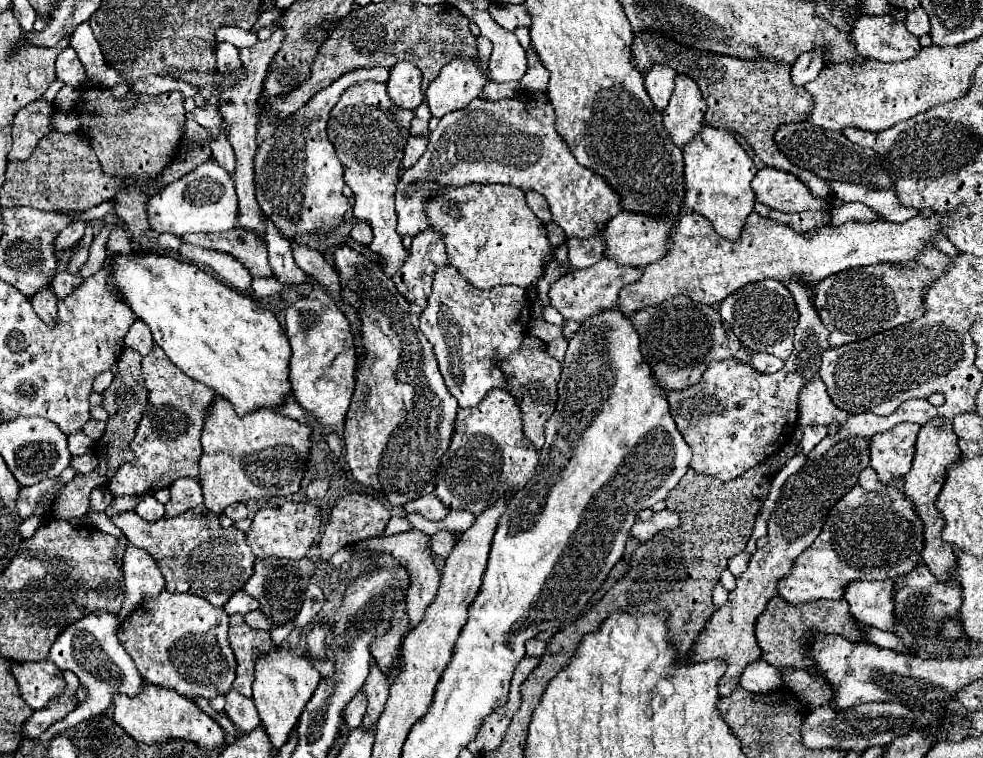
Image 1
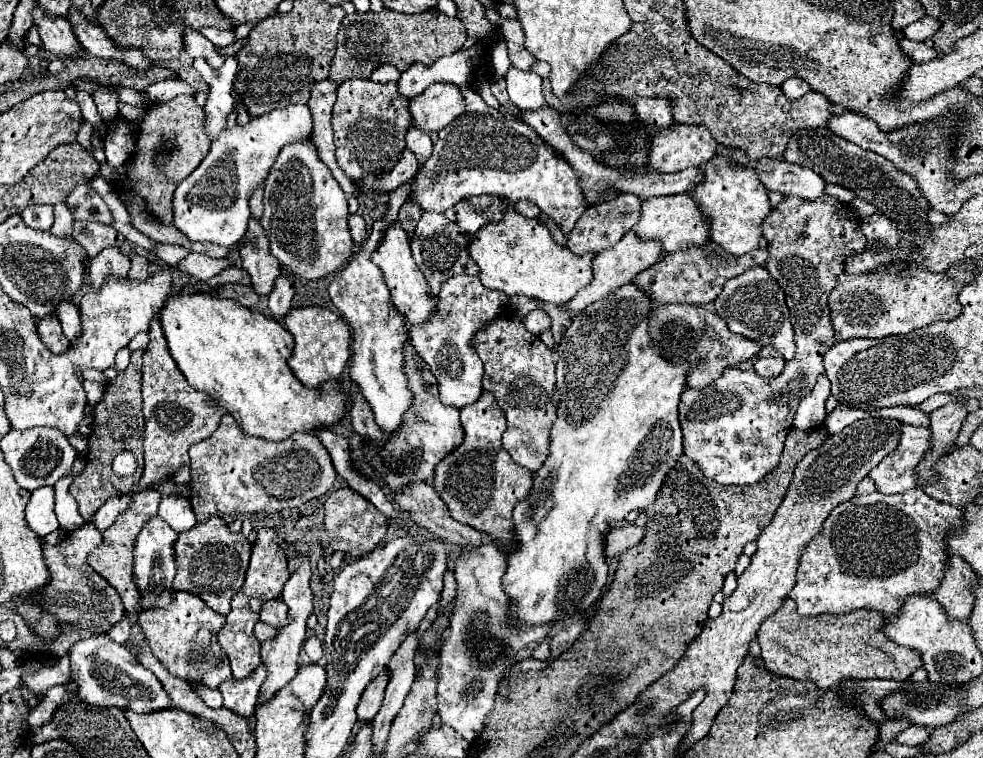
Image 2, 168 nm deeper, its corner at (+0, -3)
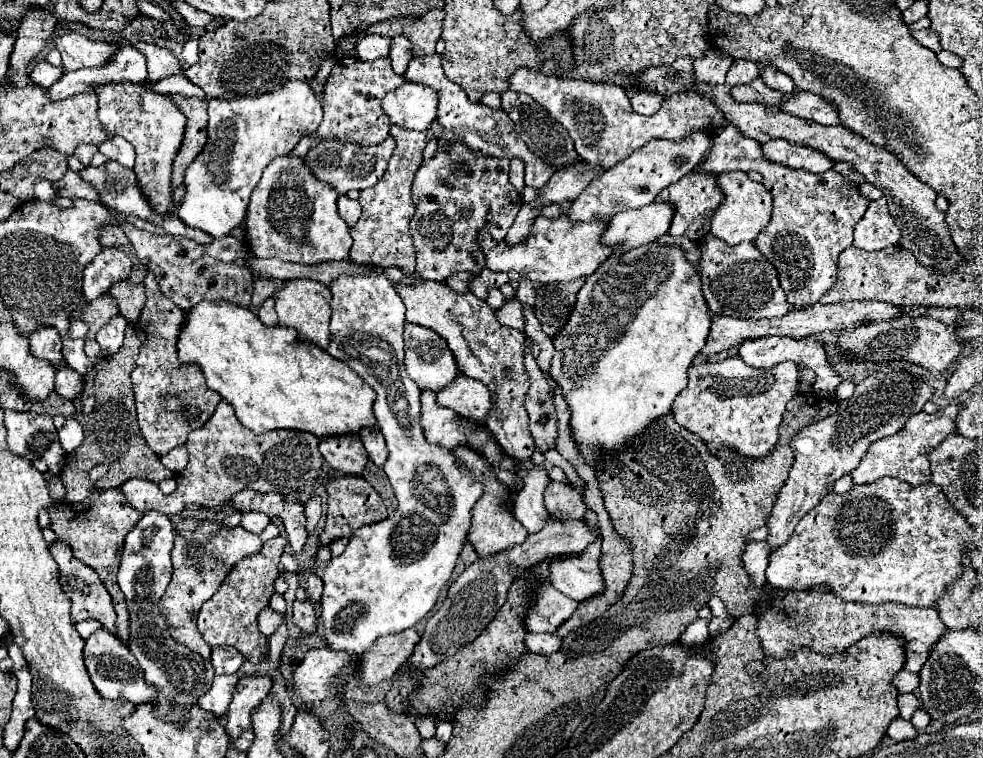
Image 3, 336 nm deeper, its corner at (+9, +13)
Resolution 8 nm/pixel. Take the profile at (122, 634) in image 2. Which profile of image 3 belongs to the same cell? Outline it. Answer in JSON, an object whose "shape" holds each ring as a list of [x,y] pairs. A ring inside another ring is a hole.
{"shape":[[[85,620],[85,622],[79,622],[79,624],[75,624],[75,628],[77,628],[77,632],[79,632],[79,636],[83,638],[83,640],[87,640],[95,630],[99,630],[101,628],[101,624],[97,622],[97,620]]]}

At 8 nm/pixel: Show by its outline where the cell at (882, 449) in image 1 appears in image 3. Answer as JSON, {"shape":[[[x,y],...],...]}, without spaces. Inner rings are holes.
{"shape":[[[949,404],[945,408],[939,408],[935,414],[919,412],[911,416],[905,426],[893,434],[891,438],[881,438],[873,442],[865,454],[865,458],[859,462],[859,466],[851,472],[855,484],[869,484],[873,480],[879,480],[883,476],[893,476],[899,480],[905,480],[909,484],[925,484],[929,482],[929,458],[927,452],[935,448],[939,442],[943,442],[949,434],[955,432],[955,418],[961,412],[959,404]]]}

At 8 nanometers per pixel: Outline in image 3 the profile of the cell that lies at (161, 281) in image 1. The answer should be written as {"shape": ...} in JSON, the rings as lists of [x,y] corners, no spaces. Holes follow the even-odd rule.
{"shape":[[[227,300],[199,302],[189,312],[185,312],[177,350],[179,360],[183,364],[197,364],[207,380],[207,386],[219,392],[221,398],[233,406],[237,420],[255,434],[289,428],[305,430],[315,436],[331,436],[359,432],[361,428],[377,428],[373,416],[375,392],[361,376],[357,376],[345,362],[329,356],[325,350],[309,342],[301,342],[293,328],[265,326],[249,308],[231,304]]]}

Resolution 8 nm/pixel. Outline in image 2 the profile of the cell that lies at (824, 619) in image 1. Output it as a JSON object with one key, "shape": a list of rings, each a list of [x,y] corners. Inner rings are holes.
{"shape":[[[786,598],[778,612],[770,614],[758,630],[764,666],[778,676],[810,680],[820,688],[830,688],[844,678],[888,678],[908,680],[922,666],[922,658],[912,648],[894,644],[882,628],[888,624],[878,612],[854,610],[844,616],[798,616],[794,600]]]}

